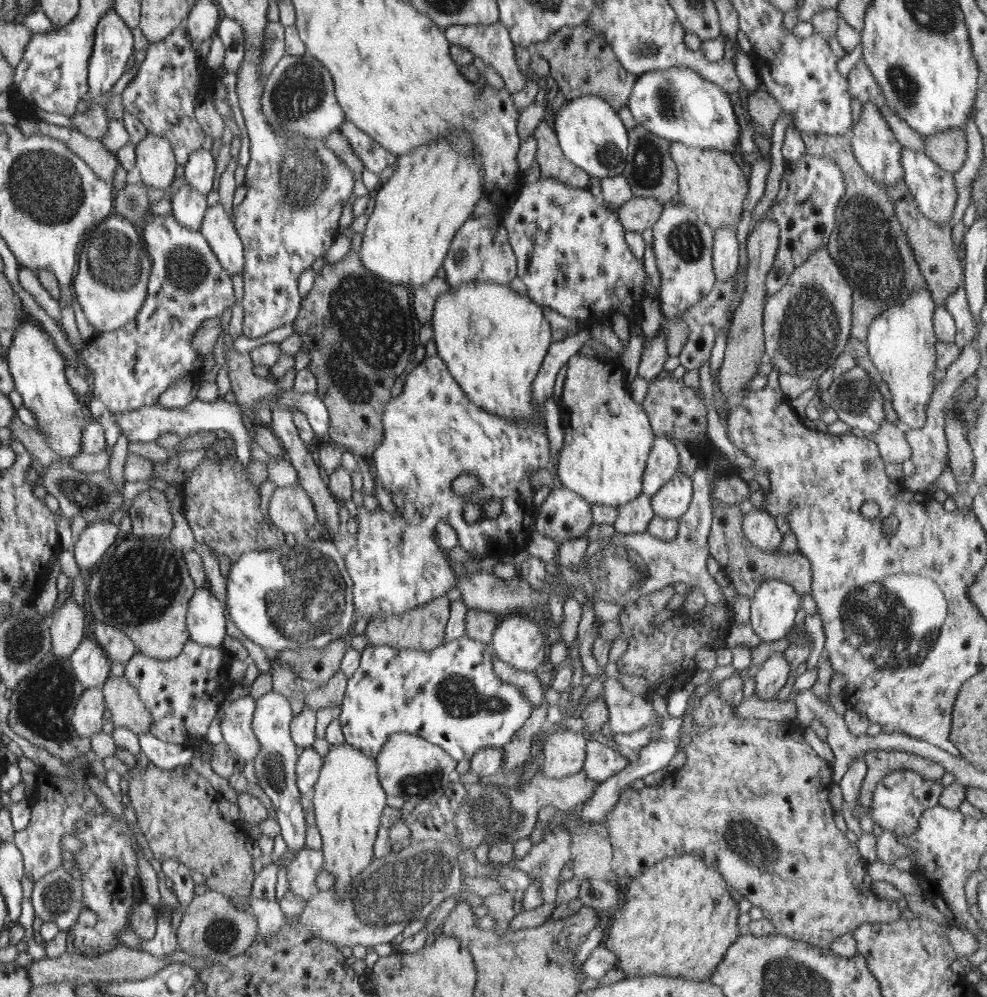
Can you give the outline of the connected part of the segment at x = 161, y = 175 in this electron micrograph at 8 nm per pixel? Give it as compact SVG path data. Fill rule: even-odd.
M147 132L135 145L137 168L140 170L141 182L166 191L174 180L176 160L170 148L171 141L164 136Z

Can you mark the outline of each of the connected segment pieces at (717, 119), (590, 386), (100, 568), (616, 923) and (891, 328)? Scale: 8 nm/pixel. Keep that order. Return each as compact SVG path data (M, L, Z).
M668 67L637 75L628 105L636 123L667 141L721 150L740 160L740 124L736 119L735 98L694 69Z
M582 351L567 365L564 391L558 401L564 447L552 471L558 485L575 492L591 506L602 504L618 509L643 492L644 469L656 439L650 419L626 390L618 360L602 360Z
M124 536L111 549L105 559L87 575L87 594L90 612L95 622L114 625L132 638L142 655L158 660L176 658L190 640L188 629L188 608L194 595L194 580L184 564L183 552L168 537L137 538Z
M689 854L682 856L674 856L663 859L655 863L652 867L645 869L638 877L625 880L619 888L621 895L620 906L616 910L602 914L602 918L606 923L606 935L602 945L612 950L618 955L618 963L614 967L618 967L620 971L626 973L626 977L638 978L638 976L666 976L668 978L683 978L688 980L705 981L711 979L711 973L715 971L718 963L724 958L726 951L730 945L740 936L740 928L738 928L738 902L730 896L728 892L729 886L722 878L720 872L716 872L716 868L710 868L703 862L702 856L698 854Z
M926 284L926 287L912 291L903 303L882 311L869 324L865 341L867 351L880 377L888 384L892 408L904 430L919 431L926 424L927 409L938 382L935 351L938 340L933 329L935 307L931 290Z

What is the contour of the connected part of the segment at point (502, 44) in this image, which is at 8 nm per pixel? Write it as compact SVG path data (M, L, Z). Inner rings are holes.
M500 23L492 25L454 25L444 29L449 43L467 48L473 55L479 56L485 64L491 65L504 80L508 92L520 92L526 88L527 76L517 64L515 44L508 30Z

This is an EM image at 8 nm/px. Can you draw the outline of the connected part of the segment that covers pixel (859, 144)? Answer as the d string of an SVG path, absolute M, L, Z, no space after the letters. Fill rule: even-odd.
M873 102L863 105L858 123L852 126L854 135L851 150L854 151L855 159L858 160L862 171L883 188L884 186L895 186L903 180L904 172L900 164L902 146L896 140L881 112L882 110Z

